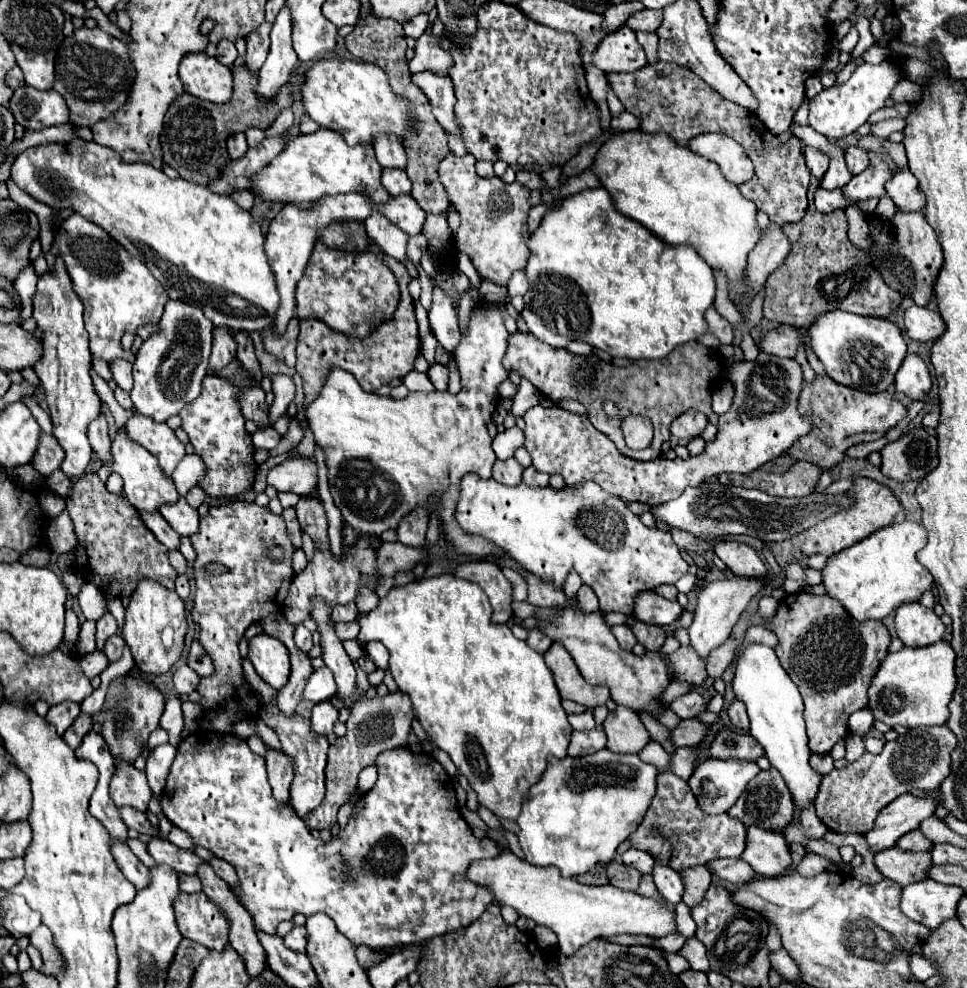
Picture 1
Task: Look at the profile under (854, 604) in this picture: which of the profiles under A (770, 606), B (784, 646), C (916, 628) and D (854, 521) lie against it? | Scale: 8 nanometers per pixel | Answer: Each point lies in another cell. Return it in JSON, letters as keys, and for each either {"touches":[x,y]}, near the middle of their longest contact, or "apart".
{"A":"apart","B":{"touches":[848,612]},"C":{"touches":[904,602]},"D":{"touches":[860,540]}}

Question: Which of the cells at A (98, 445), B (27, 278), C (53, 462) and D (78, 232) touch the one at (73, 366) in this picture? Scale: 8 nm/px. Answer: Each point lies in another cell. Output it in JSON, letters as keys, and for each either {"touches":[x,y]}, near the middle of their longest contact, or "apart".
{"A":{"touches":[87,433]},"B":{"touches":[34,295]},"C":{"touches":[60,447]},"D":{"touches":[78,299]}}

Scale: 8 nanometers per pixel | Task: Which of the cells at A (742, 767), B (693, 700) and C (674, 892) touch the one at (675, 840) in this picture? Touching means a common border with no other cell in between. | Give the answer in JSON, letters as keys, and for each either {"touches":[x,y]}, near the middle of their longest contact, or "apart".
{"A":{"touches":[698,802]},"B":"apart","C":{"touches":[668,867]}}

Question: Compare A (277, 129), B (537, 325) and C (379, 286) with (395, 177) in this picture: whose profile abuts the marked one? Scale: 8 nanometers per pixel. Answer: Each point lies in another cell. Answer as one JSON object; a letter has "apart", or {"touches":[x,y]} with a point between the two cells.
{"A":"apart","B":"apart","C":"apart"}

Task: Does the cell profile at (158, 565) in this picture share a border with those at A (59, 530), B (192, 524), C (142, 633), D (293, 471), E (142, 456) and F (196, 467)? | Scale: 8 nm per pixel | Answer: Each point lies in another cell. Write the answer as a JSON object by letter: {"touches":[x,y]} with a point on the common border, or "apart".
{"A":{"touches":[72,528]},"B":"apart","C":{"touches":[155,582]},"D":"apart","E":{"touches":[131,504]},"F":"apart"}

